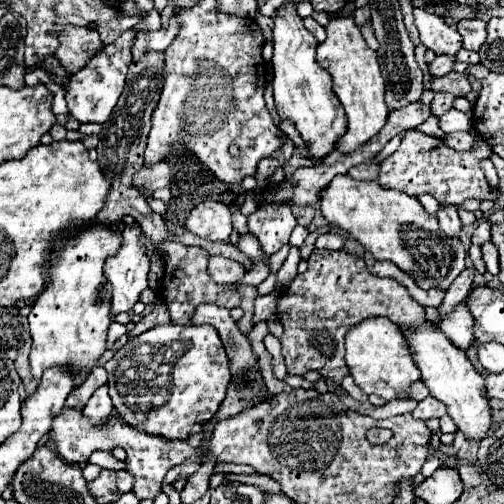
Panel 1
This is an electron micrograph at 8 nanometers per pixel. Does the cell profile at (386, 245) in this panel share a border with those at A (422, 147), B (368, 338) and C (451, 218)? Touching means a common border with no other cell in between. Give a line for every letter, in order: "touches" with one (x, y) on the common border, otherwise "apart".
A: touches (395, 189)
B: apart
C: touches (443, 231)

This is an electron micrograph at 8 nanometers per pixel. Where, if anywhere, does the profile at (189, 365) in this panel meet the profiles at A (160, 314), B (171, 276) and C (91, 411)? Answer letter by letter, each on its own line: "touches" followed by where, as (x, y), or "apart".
A: touches (153, 327)
B: touches (179, 324)
C: touches (109, 396)

